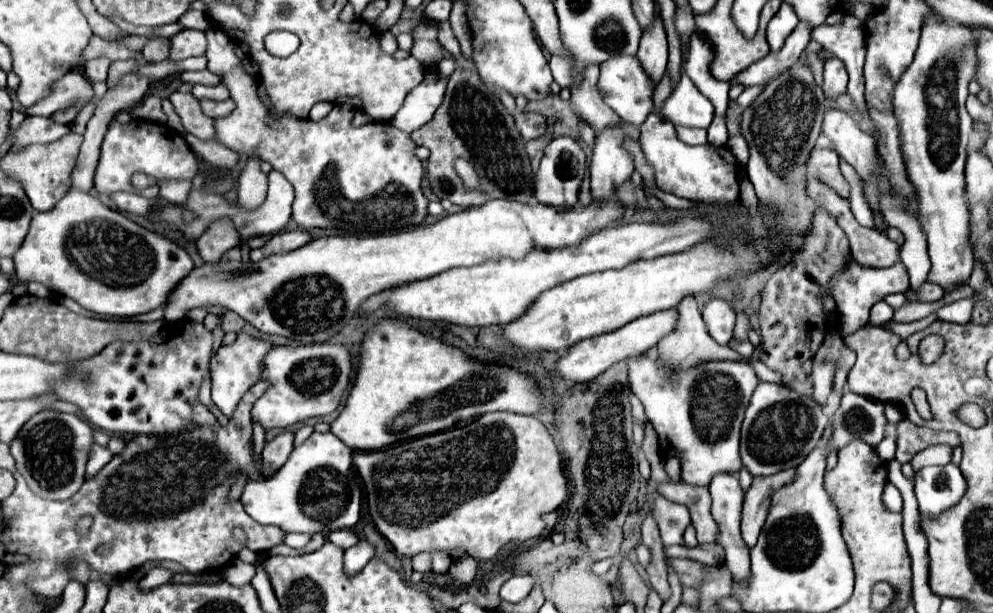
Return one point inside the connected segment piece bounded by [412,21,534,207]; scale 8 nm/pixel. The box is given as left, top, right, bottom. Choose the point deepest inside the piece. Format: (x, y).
(472, 124)

